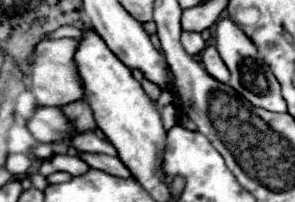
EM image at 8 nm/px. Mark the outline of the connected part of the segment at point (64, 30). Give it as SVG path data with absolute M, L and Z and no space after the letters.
M63 25L57 31L53 31L49 37L59 39L59 37L81 37L81 35L83 35L83 29L77 29L77 27L71 27L71 25Z

